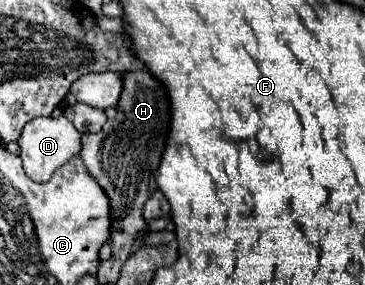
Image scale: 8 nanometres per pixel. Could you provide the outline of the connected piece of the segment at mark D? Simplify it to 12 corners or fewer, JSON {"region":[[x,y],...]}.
{"region":[[33,118],[19,156],[33,182],[47,182],[81,150],[65,118]]}

